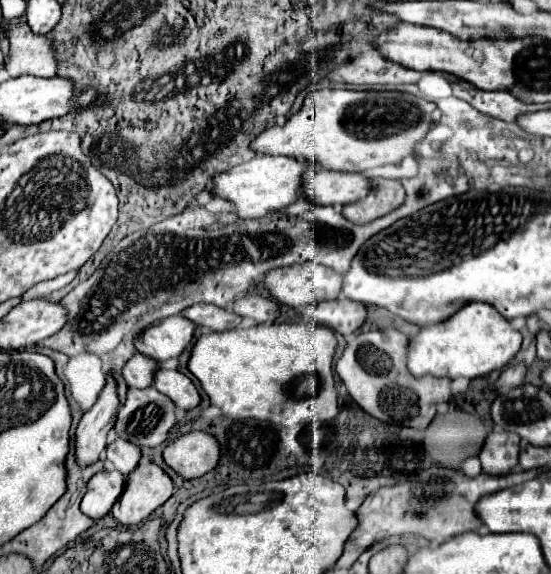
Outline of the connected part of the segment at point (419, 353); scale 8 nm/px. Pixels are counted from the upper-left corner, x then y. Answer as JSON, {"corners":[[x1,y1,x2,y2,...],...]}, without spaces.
{"corners":[[471,302,463,306,457,314,453,314,449,320,425,326,417,336,411,338,407,368,413,372,413,376,465,376,473,380,507,366,521,350,521,340,521,332,515,330,509,320,503,318,491,304]]}

